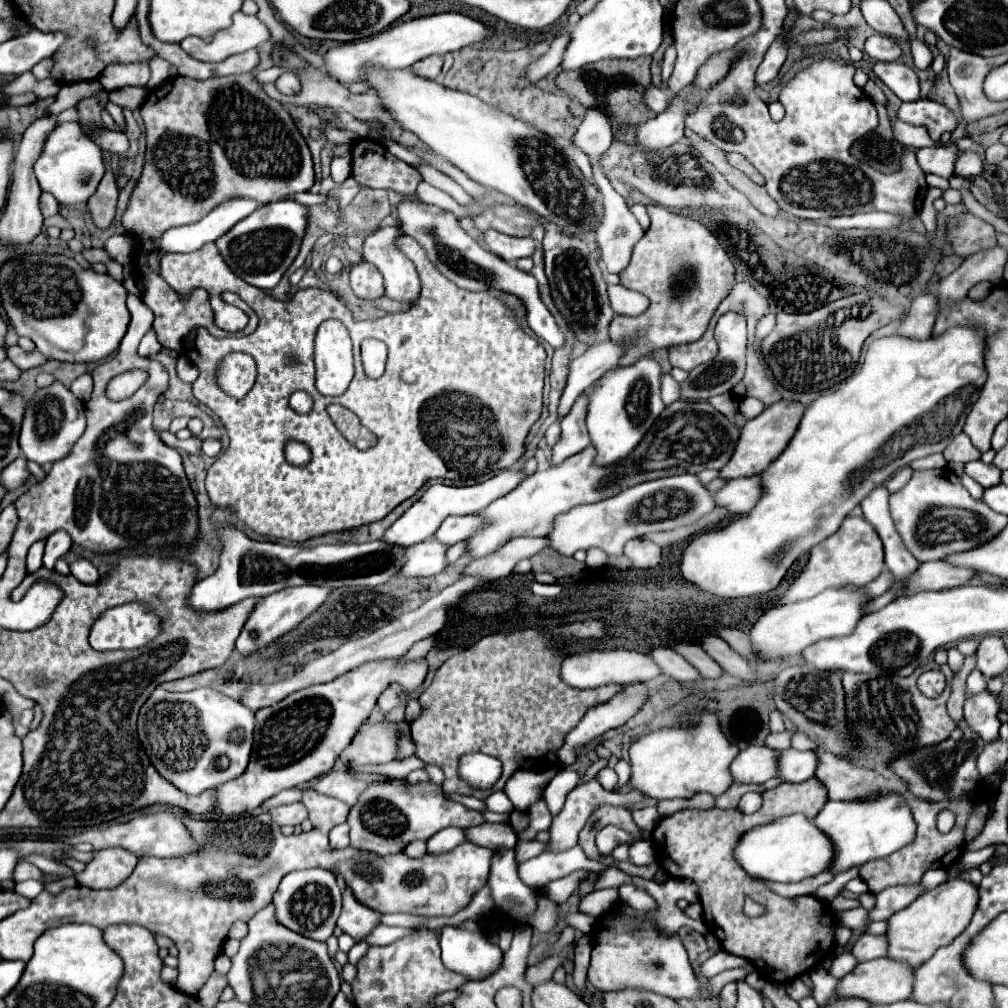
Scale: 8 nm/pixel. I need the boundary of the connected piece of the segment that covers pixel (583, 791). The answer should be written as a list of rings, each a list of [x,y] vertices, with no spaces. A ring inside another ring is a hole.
[[[598,777],[590,779],[588,783],[582,783],[578,785],[576,789],[572,789],[566,797],[566,803],[562,807],[562,811],[558,815],[554,815],[552,819],[552,827],[550,827],[550,841],[548,841],[548,849],[546,851],[552,851],[552,853],[560,853],[560,851],[566,851],[570,847],[574,847],[578,843],[578,833],[582,831],[586,819],[590,817],[590,813],[598,807],[598,805],[620,805],[620,807],[626,807],[626,805],[634,805],[634,803],[640,803],[644,801],[644,797],[636,791],[622,791],[622,793],[612,793],[612,791],[604,791],[598,783]]]

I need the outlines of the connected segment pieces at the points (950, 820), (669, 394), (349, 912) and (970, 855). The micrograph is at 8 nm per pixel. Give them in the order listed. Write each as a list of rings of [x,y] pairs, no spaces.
[[[944,809],[944,811],[940,811],[940,815],[938,815],[938,829],[942,831],[942,833],[948,833],[952,827],[954,827],[954,819],[956,819],[956,815],[952,813],[952,811],[948,811],[948,809]]]
[[[666,374],[662,377],[661,398],[665,406],[669,406],[670,403],[680,398],[679,384],[670,377],[670,374]]]
[[[348,887],[342,893],[342,913],[338,919],[338,927],[342,933],[348,933],[356,943],[364,941],[374,927],[380,925],[380,913],[370,911],[370,907],[364,907]]]
[[[988,845],[984,849],[980,849],[980,851],[964,851],[964,855],[958,859],[958,863],[978,867],[978,865],[986,863],[994,855],[994,849],[996,849],[996,845]]]

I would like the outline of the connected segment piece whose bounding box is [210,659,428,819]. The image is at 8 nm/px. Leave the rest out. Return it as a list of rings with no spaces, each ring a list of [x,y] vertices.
[[[400,659],[364,663],[338,679],[312,685],[288,695],[284,701],[260,709],[256,713],[254,747],[248,769],[234,781],[216,787],[216,803],[210,817],[234,817],[262,805],[262,801],[278,795],[284,789],[308,783],[334,767],[340,751],[352,741],[360,725],[368,719],[378,695],[394,681],[408,693],[414,693],[426,677],[428,665],[424,659],[400,663]]]

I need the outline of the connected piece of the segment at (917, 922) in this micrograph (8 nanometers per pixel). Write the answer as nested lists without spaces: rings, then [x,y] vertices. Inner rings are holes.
[[[950,879],[936,889],[924,891],[914,903],[896,911],[888,919],[886,939],[888,939],[888,955],[894,961],[904,961],[906,965],[918,969],[924,961],[928,961],[938,947],[946,947],[952,943],[970,923],[972,913],[978,905],[978,891],[972,883],[964,879]]]

